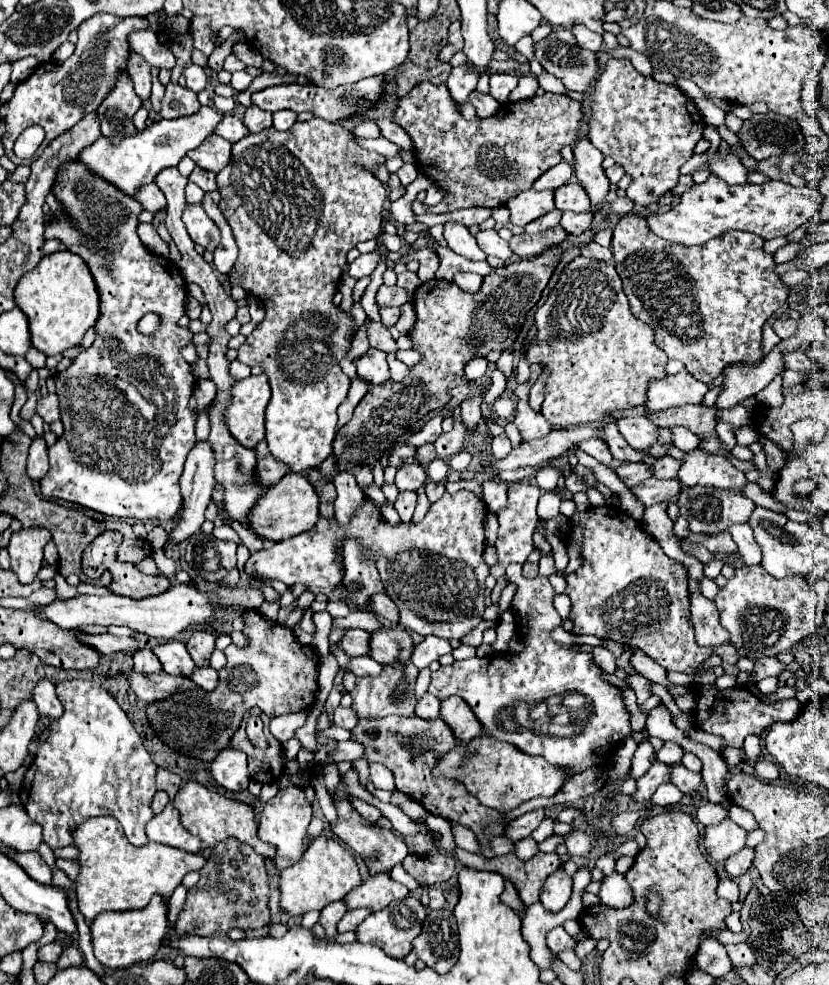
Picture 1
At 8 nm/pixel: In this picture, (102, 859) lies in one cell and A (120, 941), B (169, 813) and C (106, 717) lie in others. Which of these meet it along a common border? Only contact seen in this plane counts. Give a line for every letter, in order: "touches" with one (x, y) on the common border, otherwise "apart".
A: touches (131, 909)
B: touches (174, 847)
C: touches (118, 820)

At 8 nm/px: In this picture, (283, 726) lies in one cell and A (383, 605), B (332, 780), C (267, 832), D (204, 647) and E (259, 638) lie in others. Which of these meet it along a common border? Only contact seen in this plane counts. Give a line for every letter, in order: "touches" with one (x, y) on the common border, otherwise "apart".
A: apart
B: apart
C: apart
D: apart
E: touches (290, 712)

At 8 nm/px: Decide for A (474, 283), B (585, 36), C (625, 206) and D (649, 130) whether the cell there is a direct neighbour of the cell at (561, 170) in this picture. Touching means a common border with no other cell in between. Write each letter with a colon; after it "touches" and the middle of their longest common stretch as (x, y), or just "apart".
A: apart
B: apart
C: apart
D: apart

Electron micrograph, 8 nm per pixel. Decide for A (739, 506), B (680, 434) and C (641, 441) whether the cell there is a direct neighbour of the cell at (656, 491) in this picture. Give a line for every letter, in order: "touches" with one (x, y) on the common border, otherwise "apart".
A: touches (680, 495)
B: apart
C: apart

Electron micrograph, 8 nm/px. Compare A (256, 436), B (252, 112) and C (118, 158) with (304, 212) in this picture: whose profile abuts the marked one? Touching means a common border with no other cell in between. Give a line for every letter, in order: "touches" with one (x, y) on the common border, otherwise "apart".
A: touches (267, 404)
B: touches (261, 130)
C: apart

